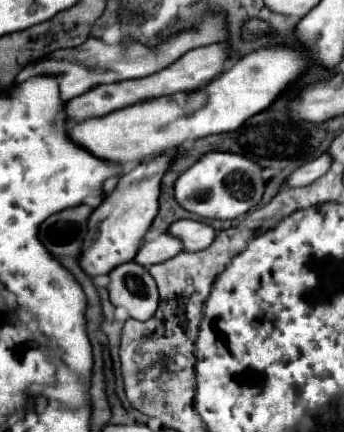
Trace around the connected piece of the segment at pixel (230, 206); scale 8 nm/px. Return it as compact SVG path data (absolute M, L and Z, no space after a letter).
M208 152L188 172L184 172L180 180L176 180L174 194L184 210L198 214L200 218L236 220L262 200L264 188L266 182L262 178L262 168L260 164L248 160L248 156L230 152Z

